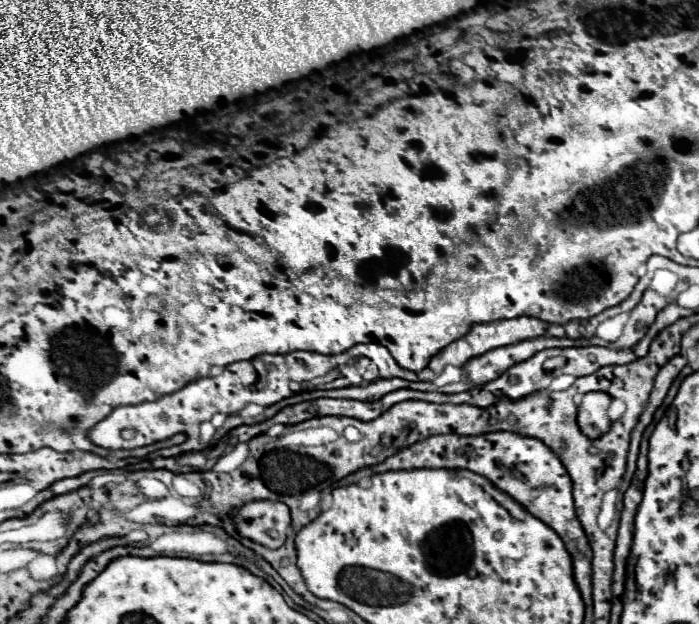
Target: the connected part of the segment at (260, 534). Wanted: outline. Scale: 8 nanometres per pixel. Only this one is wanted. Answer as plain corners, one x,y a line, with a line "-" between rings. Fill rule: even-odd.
255,500
231,510
231,520
241,536
267,548
281,548
291,526
291,512
283,502

